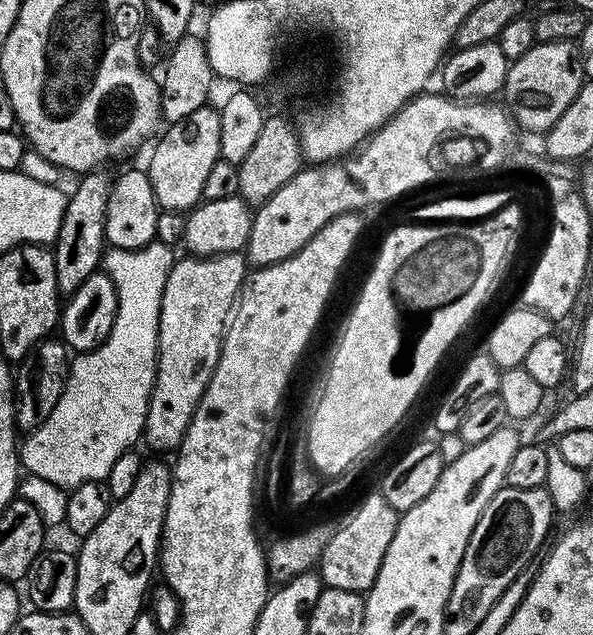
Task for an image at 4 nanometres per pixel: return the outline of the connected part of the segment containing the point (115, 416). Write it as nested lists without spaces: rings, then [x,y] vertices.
[[[151,241],[141,249],[113,249],[105,252],[102,262],[103,272],[114,279],[118,291],[118,315],[106,343],[89,353],[71,358],[68,367],[66,387],[50,411],[50,419],[42,427],[31,430],[23,438],[18,456],[25,474],[46,479],[66,491],[77,489],[82,483],[91,481],[107,482],[110,467],[118,460],[118,455],[129,452],[135,441],[144,436],[146,411],[150,407],[150,395],[156,382],[156,355],[160,348],[160,308],[162,291],[174,264],[173,246],[161,241]]]

